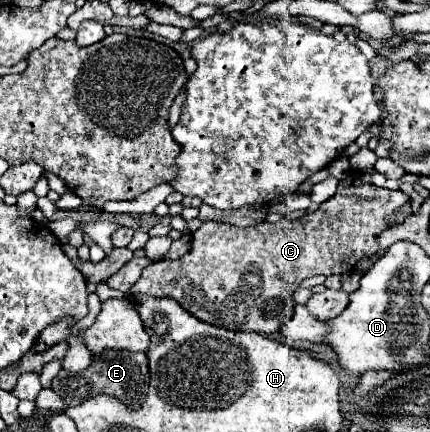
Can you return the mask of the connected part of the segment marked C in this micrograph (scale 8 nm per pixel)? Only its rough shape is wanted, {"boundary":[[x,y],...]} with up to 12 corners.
{"boundary":[[339,181],[297,221],[207,221],[131,293],[275,333],[313,275],[379,253],[403,191]]}

